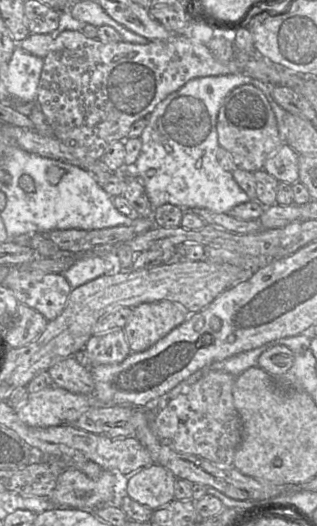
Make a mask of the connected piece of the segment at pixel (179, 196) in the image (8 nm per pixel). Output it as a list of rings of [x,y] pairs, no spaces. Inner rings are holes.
[[[227,74],[227,75],[220,75],[220,76],[207,76],[207,77],[200,77],[200,78],[194,78],[188,81],[185,85],[183,85],[180,89],[177,91],[171,93],[168,95],[163,101],[161,101],[155,108],[155,110],[149,115],[148,118],[148,124],[145,127],[144,131],[142,132],[140,139],[142,141],[142,148],[140,155],[135,163],[134,166],[127,166],[127,167],[134,167],[134,173],[137,176],[137,178],[142,182],[147,196],[149,198],[149,201],[155,210],[156,208],[164,205],[164,204],[172,204],[175,206],[178,206],[182,208],[185,211],[189,211],[194,208],[203,208],[208,209],[215,213],[226,213],[228,214],[229,211],[234,208],[235,206],[243,203],[247,203],[251,201],[249,196],[239,187],[235,179],[233,178],[233,175],[229,171],[225,171],[218,163],[217,161],[217,149],[219,148],[218,143],[218,133],[217,133],[217,118],[219,114],[219,110],[222,107],[224,100],[226,96],[235,88],[251,84],[260,89],[267,98],[272,98],[271,92],[272,92],[272,85],[262,82],[261,80],[245,76],[242,74]]]

